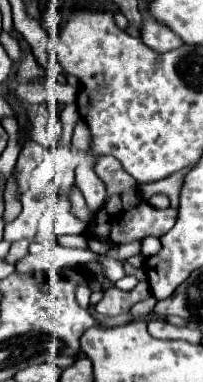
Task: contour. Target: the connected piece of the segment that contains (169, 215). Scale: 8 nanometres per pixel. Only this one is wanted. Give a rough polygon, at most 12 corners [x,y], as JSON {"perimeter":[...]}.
{"perimeter":[[97,157],[107,201],[89,229],[123,245],[165,235],[177,209],[155,209],[115,157]]}

